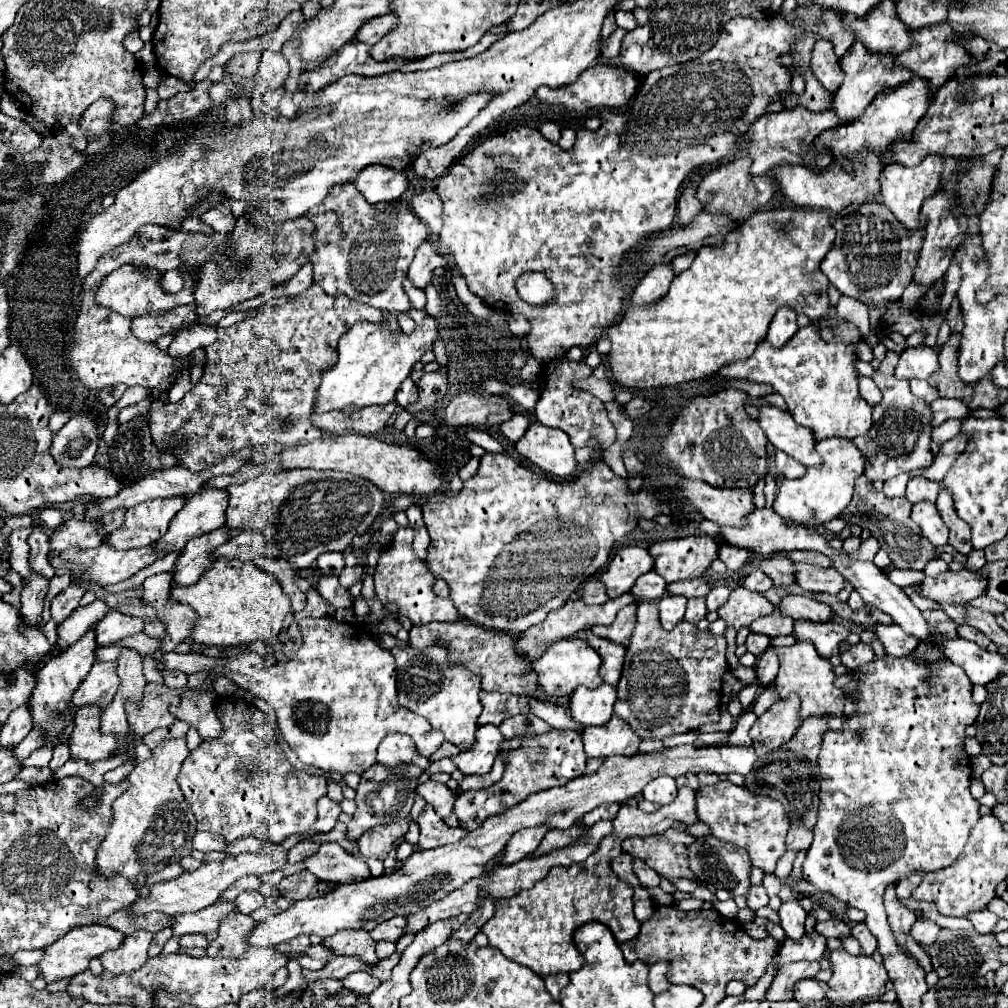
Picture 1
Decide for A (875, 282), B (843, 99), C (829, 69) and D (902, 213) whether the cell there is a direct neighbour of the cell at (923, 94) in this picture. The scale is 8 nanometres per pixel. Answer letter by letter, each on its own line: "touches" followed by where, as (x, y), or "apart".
A: touches (867, 200)
B: touches (880, 93)
C: apart
D: touches (879, 180)

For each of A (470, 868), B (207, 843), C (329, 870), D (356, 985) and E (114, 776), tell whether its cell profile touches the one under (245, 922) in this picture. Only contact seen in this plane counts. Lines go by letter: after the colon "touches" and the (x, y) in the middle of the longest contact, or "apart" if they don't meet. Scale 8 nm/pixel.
A: touches (247, 936)
B: apart
C: apart
D: apart
E: apart

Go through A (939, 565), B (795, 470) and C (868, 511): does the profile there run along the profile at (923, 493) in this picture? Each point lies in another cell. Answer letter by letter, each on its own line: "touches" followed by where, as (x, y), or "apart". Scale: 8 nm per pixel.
A: apart
B: apart
C: touches (907, 499)

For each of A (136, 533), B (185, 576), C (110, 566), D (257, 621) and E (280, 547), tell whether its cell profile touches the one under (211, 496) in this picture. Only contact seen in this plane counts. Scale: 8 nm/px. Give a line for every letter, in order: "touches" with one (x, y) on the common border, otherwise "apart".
A: touches (171, 520)
B: touches (202, 534)
C: touches (157, 550)
D: apart
E: touches (227, 506)

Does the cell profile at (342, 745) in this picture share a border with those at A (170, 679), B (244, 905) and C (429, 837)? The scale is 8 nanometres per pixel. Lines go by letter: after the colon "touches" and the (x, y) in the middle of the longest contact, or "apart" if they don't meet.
A: touches (176, 670)
B: apart
C: apart

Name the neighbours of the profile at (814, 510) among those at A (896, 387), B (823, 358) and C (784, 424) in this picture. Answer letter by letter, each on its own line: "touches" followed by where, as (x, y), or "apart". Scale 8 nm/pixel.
A: touches (863, 454)
B: touches (836, 436)
C: touches (820, 456)

